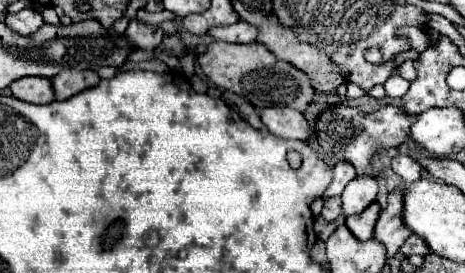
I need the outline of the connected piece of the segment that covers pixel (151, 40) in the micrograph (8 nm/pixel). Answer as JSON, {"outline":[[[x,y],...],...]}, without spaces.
{"outline":[[[136,19],[130,21],[128,29],[126,29],[126,37],[130,39],[130,43],[134,43],[134,49],[142,49],[142,51],[154,51],[160,43],[162,43],[162,29],[158,27],[150,27],[150,25],[142,25]]]}

